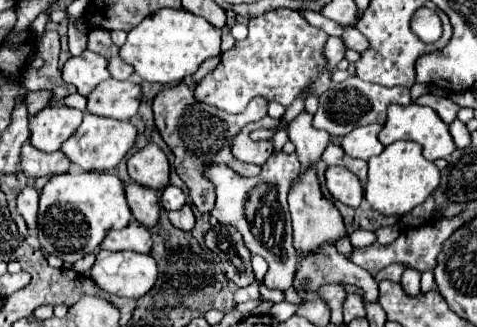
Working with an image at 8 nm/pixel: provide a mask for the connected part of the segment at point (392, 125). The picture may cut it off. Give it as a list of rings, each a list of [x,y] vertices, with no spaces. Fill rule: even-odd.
[[[390,105],[388,109],[388,119],[382,127],[382,131],[378,133],[378,139],[382,145],[390,145],[394,141],[400,141],[400,139],[408,139],[408,141],[416,141],[422,145],[422,155],[428,159],[428,161],[436,161],[436,159],[442,159],[442,157],[448,157],[456,145],[448,133],[448,125],[434,113],[434,109],[430,107],[420,107],[420,105],[406,105],[406,107],[400,107],[400,105]]]

